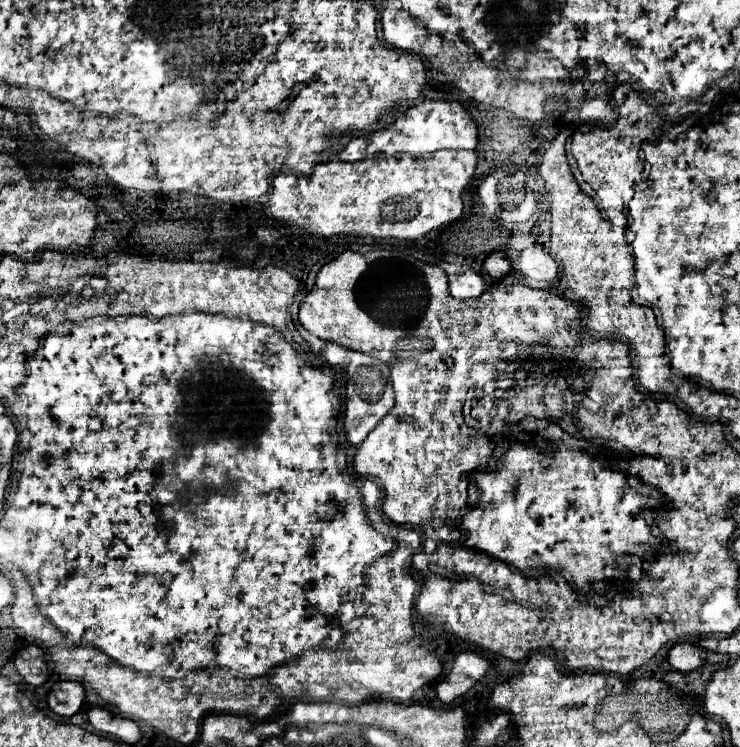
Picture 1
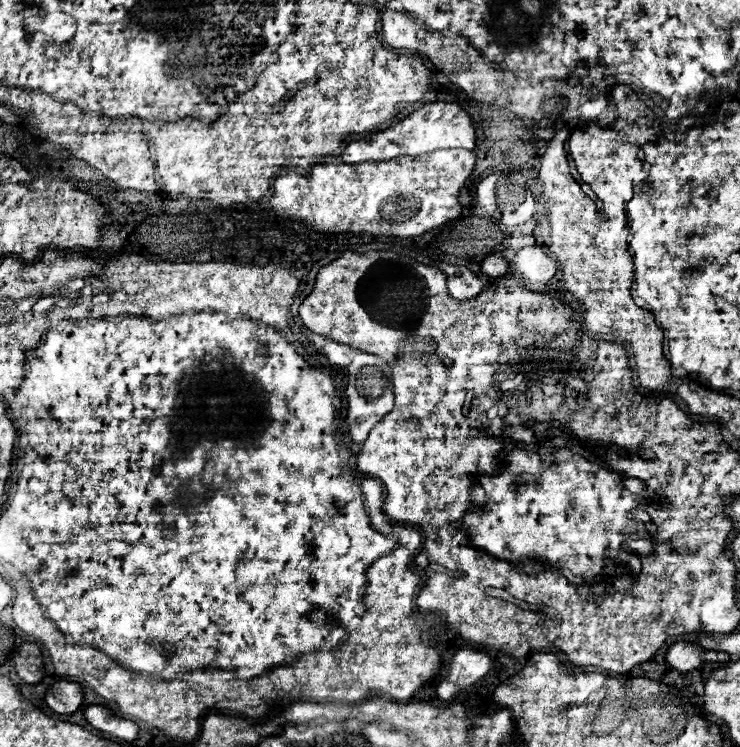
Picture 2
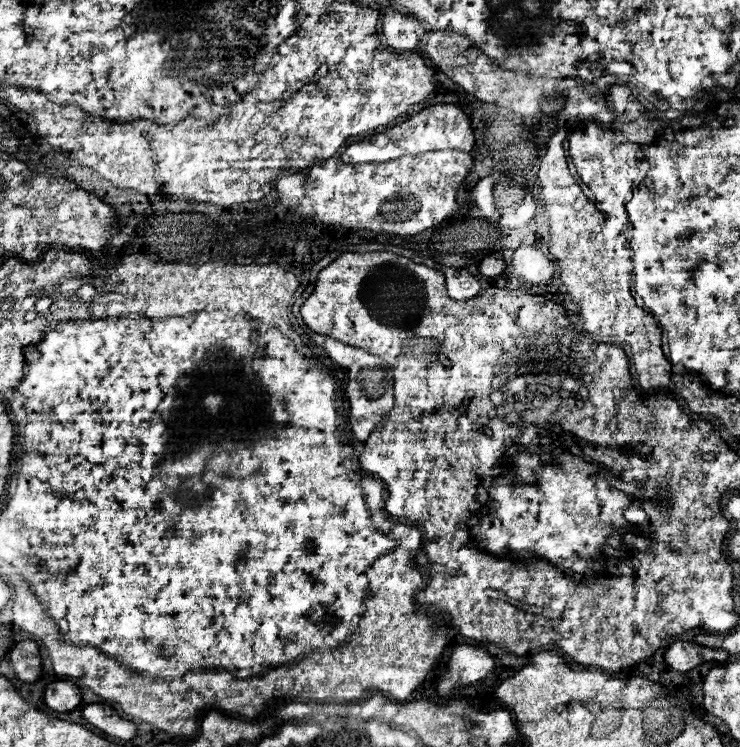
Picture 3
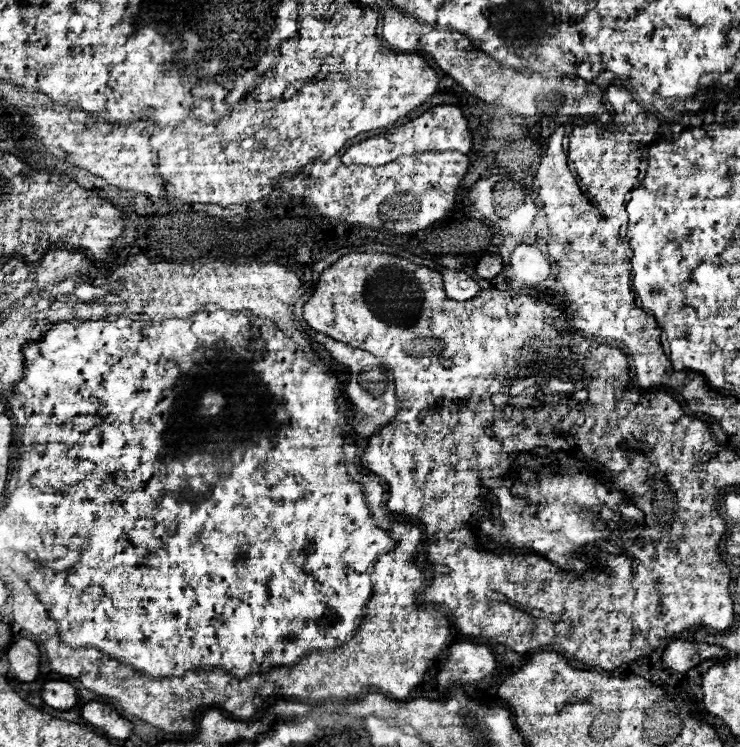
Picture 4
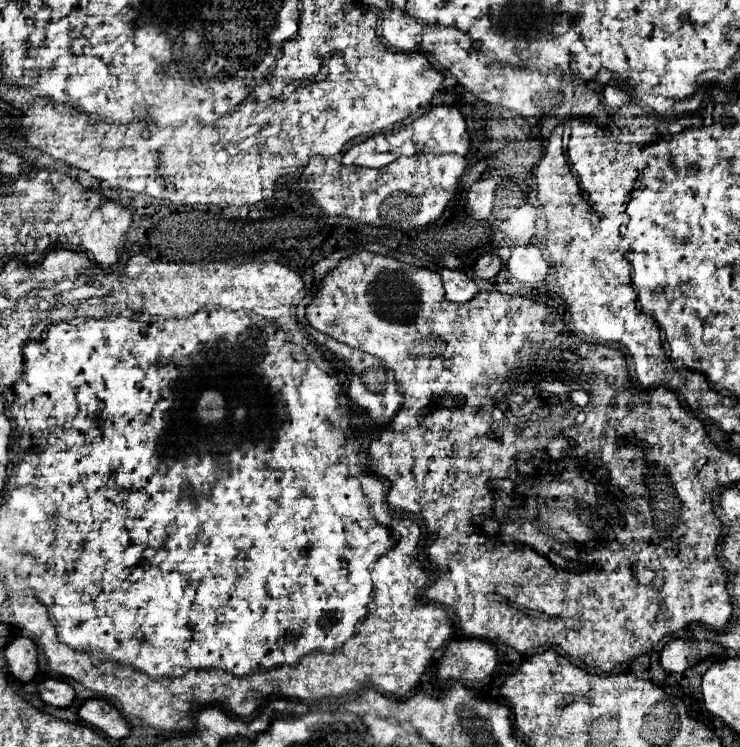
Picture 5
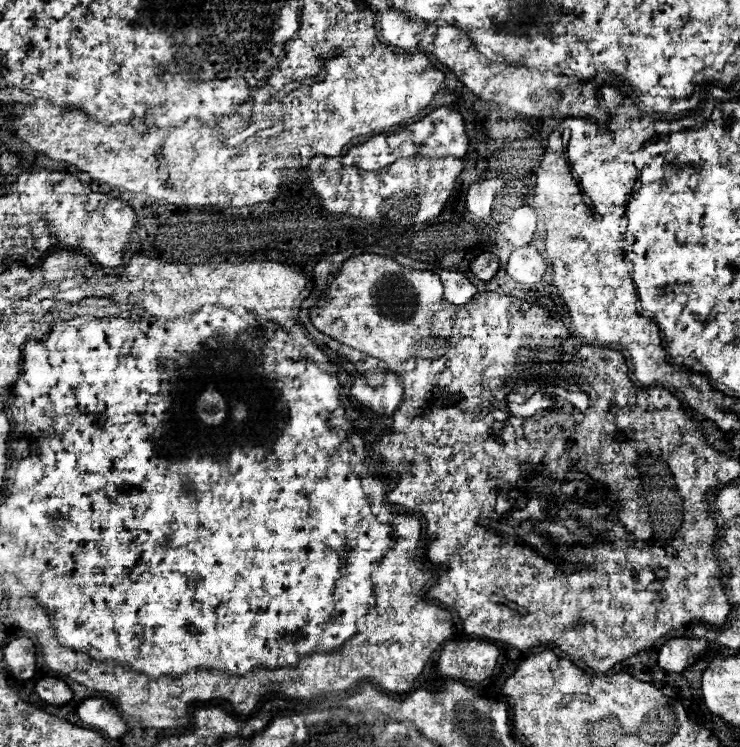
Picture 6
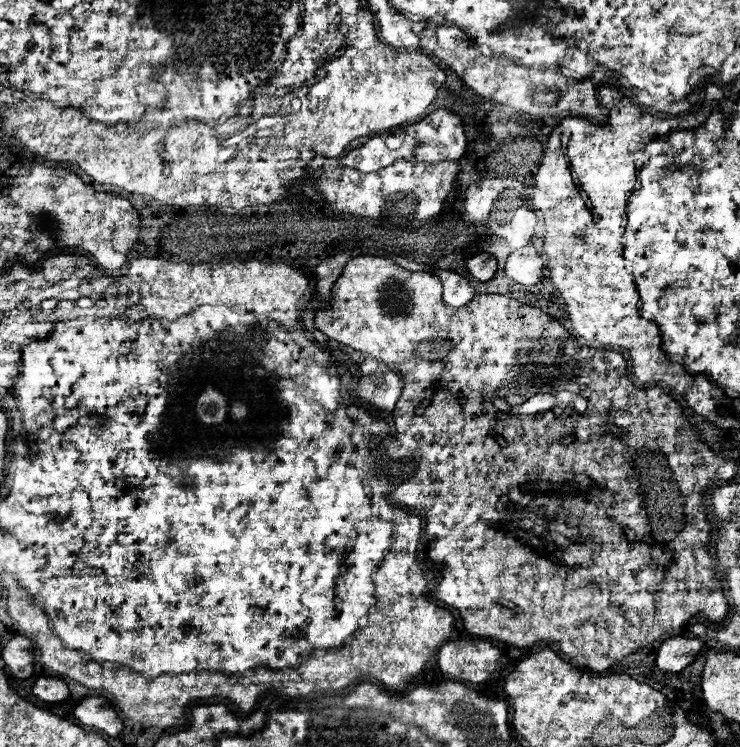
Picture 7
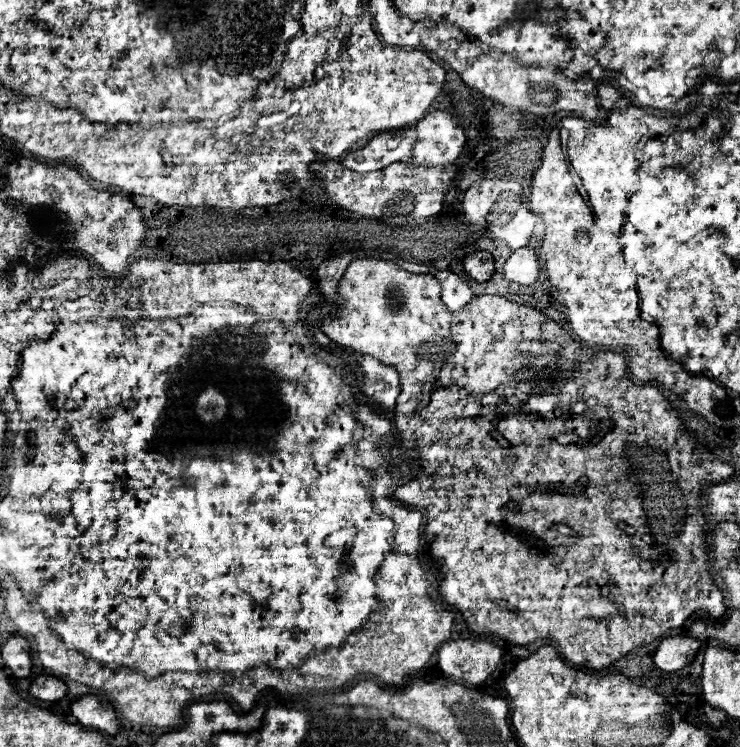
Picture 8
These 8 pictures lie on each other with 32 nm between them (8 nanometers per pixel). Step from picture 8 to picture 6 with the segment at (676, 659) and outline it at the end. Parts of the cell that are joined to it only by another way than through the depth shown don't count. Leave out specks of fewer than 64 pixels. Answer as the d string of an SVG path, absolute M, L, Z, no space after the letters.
M672 638L658 652L658 666L668 672L682 672L692 666L702 650L710 650L710 642L706 640L688 640L688 638Z

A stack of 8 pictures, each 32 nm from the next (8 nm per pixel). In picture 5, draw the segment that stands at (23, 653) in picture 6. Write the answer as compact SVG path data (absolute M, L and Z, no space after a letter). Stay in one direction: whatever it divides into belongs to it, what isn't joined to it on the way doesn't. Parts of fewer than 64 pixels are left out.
M16 638L12 640L6 650L6 662L10 672L22 680L22 682L30 682L36 672L38 672L38 650L36 644L30 638Z

